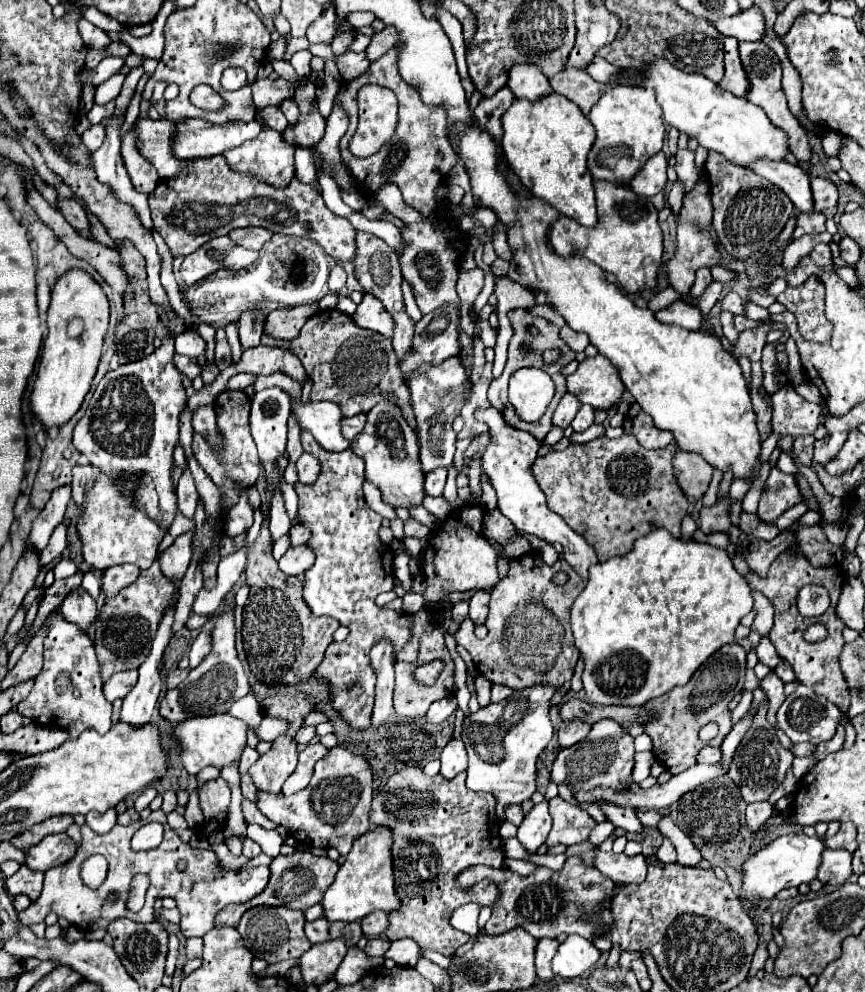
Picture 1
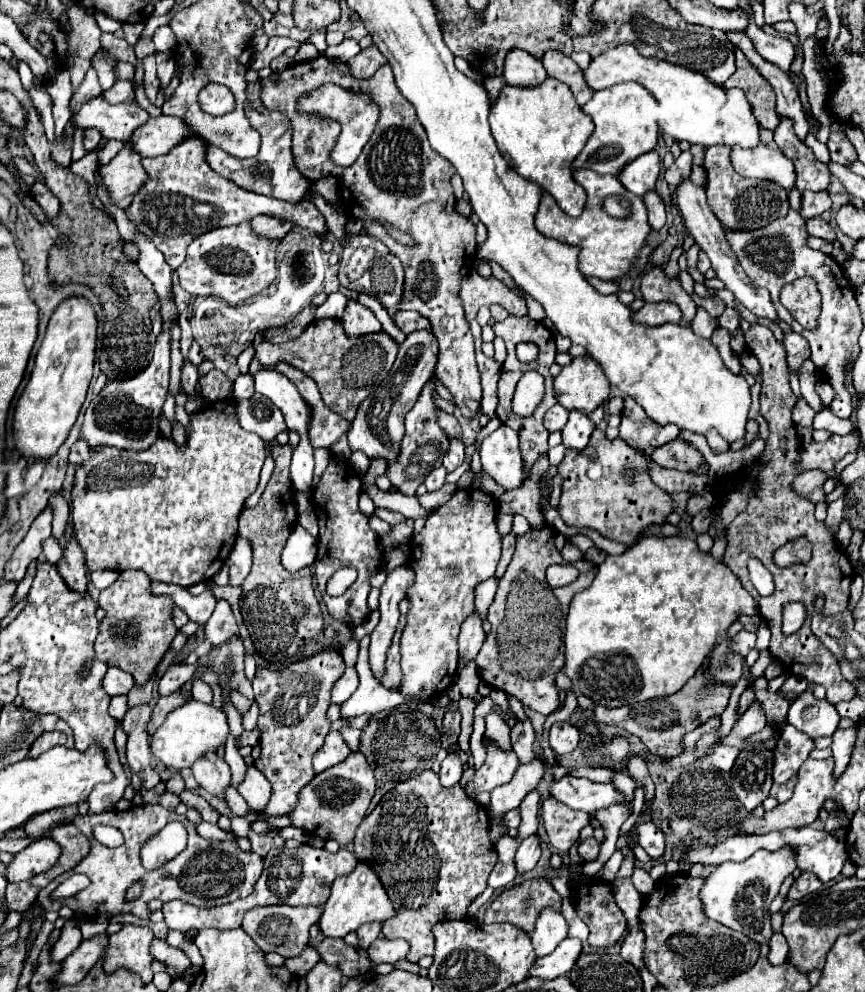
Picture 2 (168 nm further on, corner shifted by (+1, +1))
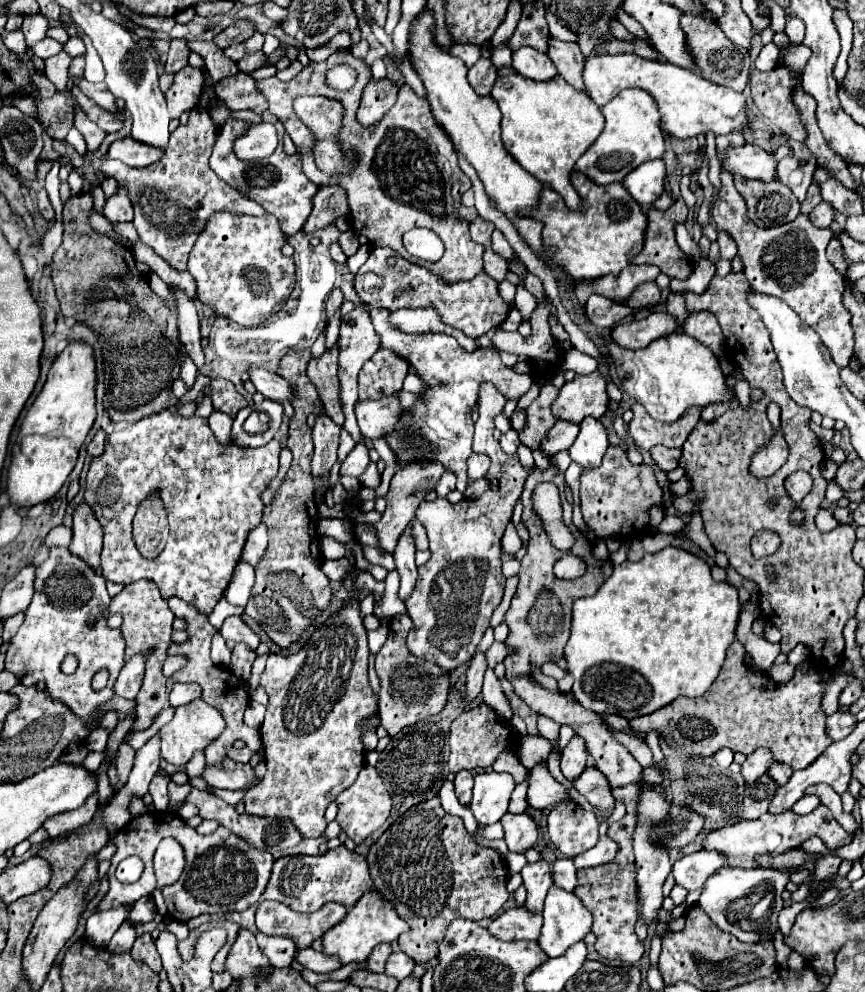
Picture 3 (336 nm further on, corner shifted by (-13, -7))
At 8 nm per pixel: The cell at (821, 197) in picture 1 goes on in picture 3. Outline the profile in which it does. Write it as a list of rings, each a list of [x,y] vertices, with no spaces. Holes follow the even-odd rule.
[[[819,202],[811,212],[809,212],[809,220],[817,226],[817,228],[829,228],[833,222],[833,208],[827,202]]]

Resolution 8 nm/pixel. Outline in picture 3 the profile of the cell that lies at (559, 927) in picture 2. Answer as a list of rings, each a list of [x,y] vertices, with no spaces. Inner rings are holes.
[[[553,884],[545,900],[543,928],[537,944],[549,958],[557,958],[571,944],[585,938],[591,930],[591,922],[593,916],[583,902],[573,892],[565,892]]]

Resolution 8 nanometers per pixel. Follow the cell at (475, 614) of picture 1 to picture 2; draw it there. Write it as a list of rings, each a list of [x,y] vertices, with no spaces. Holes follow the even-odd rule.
[[[473,612],[471,616],[467,616],[467,620],[461,624],[461,634],[459,634],[459,656],[461,658],[475,658],[481,644],[485,640],[485,632],[483,632],[483,620],[479,616],[479,612]]]

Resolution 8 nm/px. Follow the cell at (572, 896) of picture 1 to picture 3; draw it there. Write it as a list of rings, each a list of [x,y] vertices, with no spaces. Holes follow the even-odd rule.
[[[509,908],[499,914],[487,930],[497,940],[537,940],[541,928],[541,914],[529,914],[525,908]]]

